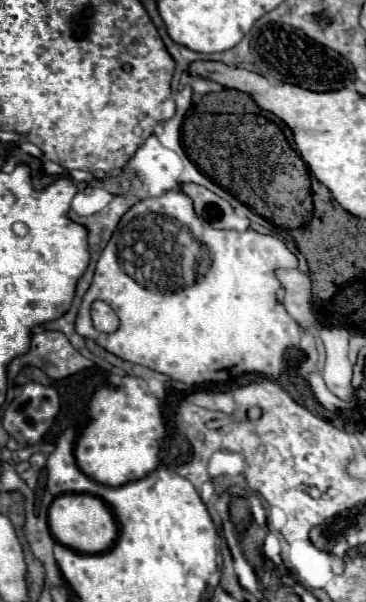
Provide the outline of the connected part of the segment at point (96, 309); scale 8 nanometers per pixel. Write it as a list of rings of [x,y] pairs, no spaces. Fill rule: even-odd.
[[[94,302],[92,304],[92,322],[94,322],[96,330],[106,332],[106,334],[114,332],[118,328],[118,324],[120,324],[114,310],[104,302]]]

